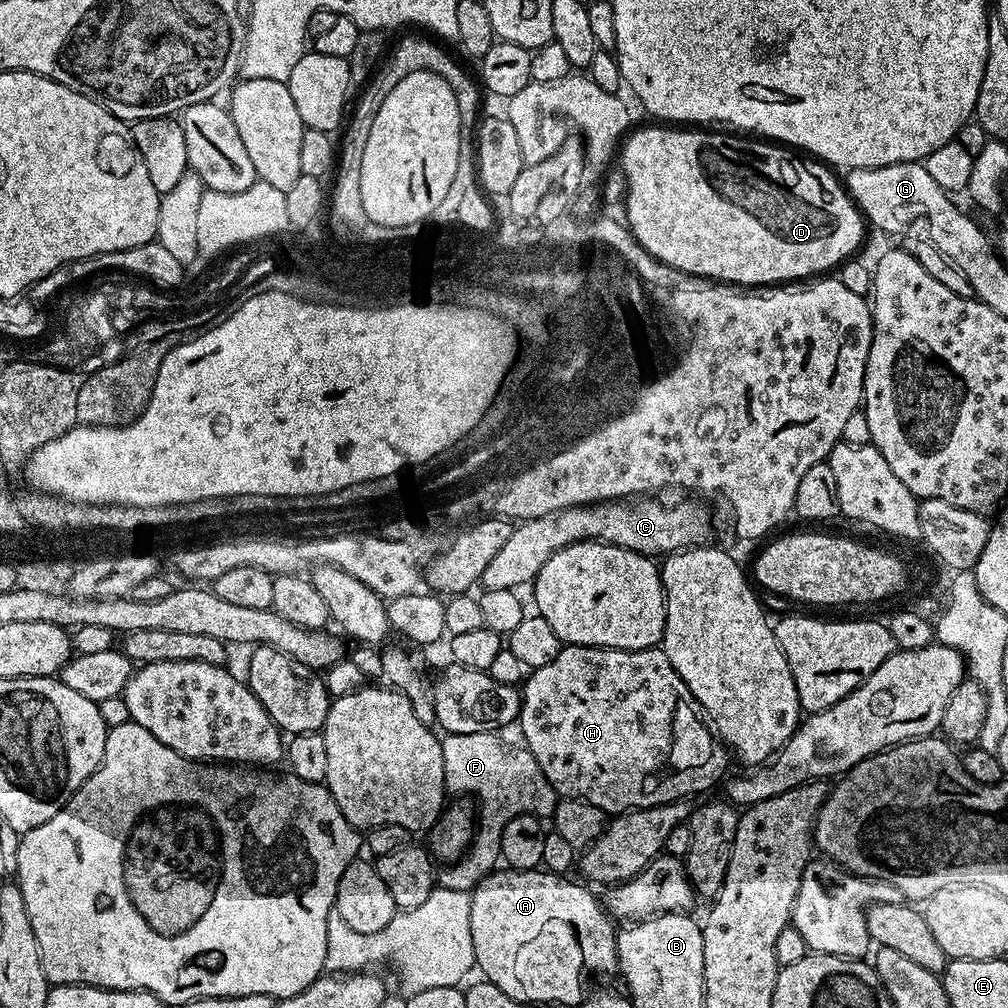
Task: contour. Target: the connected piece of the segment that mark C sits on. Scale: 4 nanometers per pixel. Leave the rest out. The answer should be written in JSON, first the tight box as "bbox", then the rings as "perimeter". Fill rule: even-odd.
{"bbox":[479,498,712,590],"perimeter":[[[632,498],[586,504],[583,508],[563,508],[561,512],[517,523],[502,550],[498,550],[498,554],[494,554],[493,560],[486,565],[486,570],[482,570],[479,583],[490,590],[516,590],[521,587],[519,584],[531,585],[554,553],[580,540],[616,544],[619,548],[628,548],[653,558],[709,543],[712,524],[708,521],[707,510],[698,501],[659,504],[656,500],[659,499]]]}

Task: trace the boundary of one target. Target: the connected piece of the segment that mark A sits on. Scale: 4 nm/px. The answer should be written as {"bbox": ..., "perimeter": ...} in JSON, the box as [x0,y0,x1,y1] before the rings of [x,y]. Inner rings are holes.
{"bbox":[470,870,620,1006],"perimeter":[[[493,870],[488,873],[487,876],[484,877],[483,880],[480,881],[479,884],[476,885],[475,888],[472,889],[470,895],[472,897],[472,901],[470,902],[470,938],[474,938],[474,954],[476,955],[475,967],[477,969],[481,968],[483,979],[489,980],[494,986],[498,986],[498,990],[503,990],[505,994],[510,994],[510,998],[514,998],[519,1002],[522,1006],[528,1006],[528,1004],[576,1004],[579,1005],[582,1000],[582,995],[580,996],[580,975],[584,972],[584,964],[589,968],[592,972],[616,972],[618,965],[620,963],[620,959],[618,958],[618,954],[616,953],[616,934],[618,931],[617,925],[614,923],[613,917],[609,915],[606,911],[603,903],[598,899],[596,900],[596,896],[591,892],[593,889],[591,887],[585,886],[583,883],[575,884],[574,881],[568,880],[572,878],[565,878],[563,875],[557,874],[555,872],[549,872],[547,870],[503,870],[504,872],[500,872],[501,870]],[[547,924],[552,924],[552,944],[528,944],[532,939],[535,938],[536,935],[539,934],[540,931],[543,930]]]}

